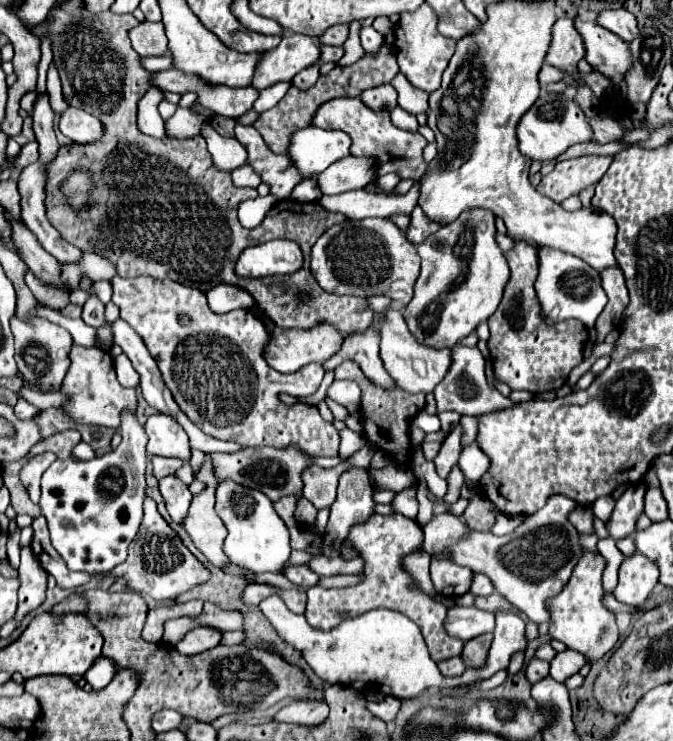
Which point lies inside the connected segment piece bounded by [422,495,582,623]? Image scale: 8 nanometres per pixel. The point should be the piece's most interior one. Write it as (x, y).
(528, 567)

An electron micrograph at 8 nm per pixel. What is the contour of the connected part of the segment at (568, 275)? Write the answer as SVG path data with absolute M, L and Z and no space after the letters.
M538 247L540 257L540 273L536 279L536 295L542 307L542 317L548 325L560 323L566 319L580 319L586 327L594 327L598 315L606 305L606 293L600 285L600 273L594 271L582 259L562 253L550 251L550 247Z

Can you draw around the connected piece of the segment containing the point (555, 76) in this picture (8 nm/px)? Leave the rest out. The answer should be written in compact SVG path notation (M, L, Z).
M544 63L540 69L540 83L554 83L554 81L560 81L562 77L564 77L564 73L548 63Z

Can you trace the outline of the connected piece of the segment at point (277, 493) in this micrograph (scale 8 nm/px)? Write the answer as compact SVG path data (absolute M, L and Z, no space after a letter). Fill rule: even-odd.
M290 445L284 449L278 447L246 447L236 453L212 453L214 459L214 471L218 479L232 479L236 483L242 483L250 489L264 491L272 501L278 501L282 495L298 495L302 493L302 471L312 465L314 457L302 451L298 445Z

